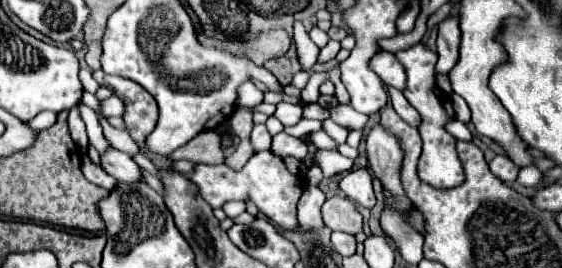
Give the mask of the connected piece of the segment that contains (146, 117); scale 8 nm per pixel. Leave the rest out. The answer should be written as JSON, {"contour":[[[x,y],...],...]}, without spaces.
{"contour":[[[103,70],[93,72],[93,78],[101,84],[111,88],[123,102],[125,102],[125,124],[127,124],[127,132],[131,134],[131,138],[139,144],[141,152],[145,152],[145,136],[153,132],[155,124],[157,124],[157,102],[153,100],[153,96],[139,86],[133,80],[125,80],[121,76],[109,76]]]}

